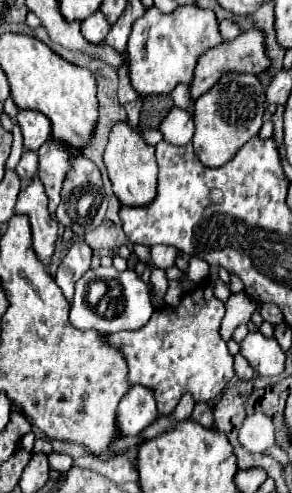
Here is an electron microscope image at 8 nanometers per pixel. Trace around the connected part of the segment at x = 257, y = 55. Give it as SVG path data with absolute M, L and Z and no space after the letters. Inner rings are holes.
M250 29L250 31L244 31L240 33L236 39L232 41L224 41L220 47L214 47L212 51L206 51L198 63L196 63L196 69L194 69L194 77L192 77L192 83L188 87L188 93L190 93L190 99L196 101L202 93L206 93L226 71L242 71L242 73L252 73L252 75L260 75L264 73L268 67L270 67L270 59L268 55L264 53L264 35L262 31L258 29Z

